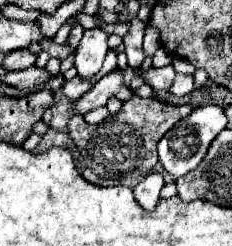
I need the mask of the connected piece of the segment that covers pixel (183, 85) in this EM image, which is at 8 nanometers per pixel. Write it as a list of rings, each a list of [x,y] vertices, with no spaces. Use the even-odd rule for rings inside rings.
[[[176,74],[176,80],[174,80],[170,92],[172,92],[174,96],[186,96],[186,94],[190,94],[194,88],[196,88],[196,86],[194,86],[194,78],[192,78],[192,76]]]

